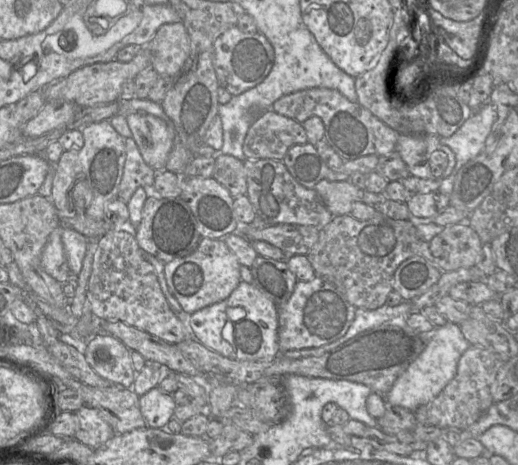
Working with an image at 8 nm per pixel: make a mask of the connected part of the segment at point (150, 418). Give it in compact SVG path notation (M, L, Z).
M152 388L139 398L140 410L146 425L151 428L164 428L173 418L176 403L172 394Z

